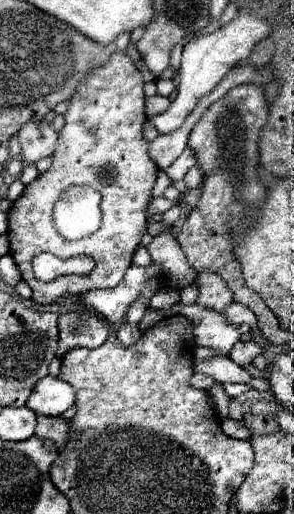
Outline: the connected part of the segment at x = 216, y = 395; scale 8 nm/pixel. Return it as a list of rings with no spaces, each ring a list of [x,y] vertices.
[[[210,388],[208,392],[210,392],[212,404],[216,406],[216,412],[218,412],[222,418],[226,418],[226,416],[228,416],[228,396],[226,396],[224,388]]]

